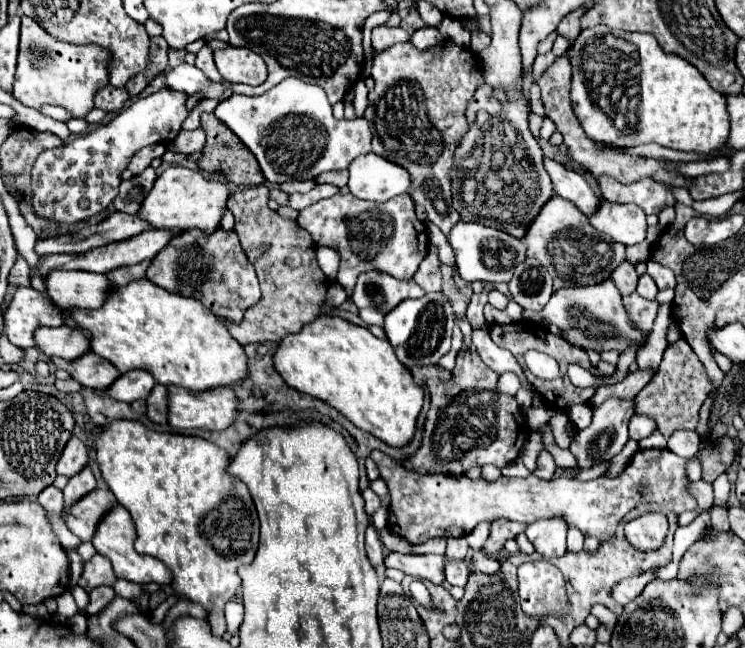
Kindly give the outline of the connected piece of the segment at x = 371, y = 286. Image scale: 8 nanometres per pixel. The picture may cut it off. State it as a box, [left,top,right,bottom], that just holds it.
[351,271,425,315]

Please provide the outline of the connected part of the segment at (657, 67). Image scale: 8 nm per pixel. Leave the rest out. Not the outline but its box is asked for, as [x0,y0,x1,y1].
[567,25,729,153]

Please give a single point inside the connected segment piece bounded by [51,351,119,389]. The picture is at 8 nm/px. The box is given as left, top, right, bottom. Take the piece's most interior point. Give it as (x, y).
(91, 371)

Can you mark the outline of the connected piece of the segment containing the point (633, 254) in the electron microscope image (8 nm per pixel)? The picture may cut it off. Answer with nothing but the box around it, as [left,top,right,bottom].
[626,240,651,265]

